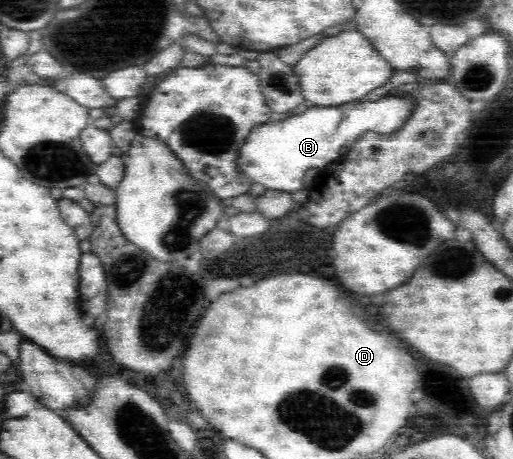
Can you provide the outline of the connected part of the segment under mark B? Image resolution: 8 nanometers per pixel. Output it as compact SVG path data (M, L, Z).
M404 87L400 90L393 90L376 101L364 101L362 99L355 102L348 102L341 106L316 106L308 104L299 112L289 115L284 120L275 120L268 124L262 124L254 129L250 135L246 136L245 143L240 149L240 168L254 183L255 189L273 189L286 191L296 195L294 191L306 188L306 173L310 169L323 168L331 161L338 159L342 155L342 145L350 145L358 141L362 133L394 133L402 129L403 122L410 117L411 110L414 109L414 100L408 96L410 88Z

